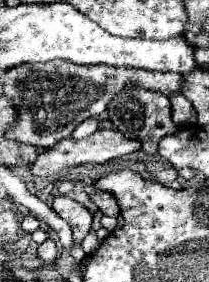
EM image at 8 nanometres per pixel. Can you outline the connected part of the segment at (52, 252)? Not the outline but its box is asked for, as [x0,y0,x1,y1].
[37,239,57,263]

